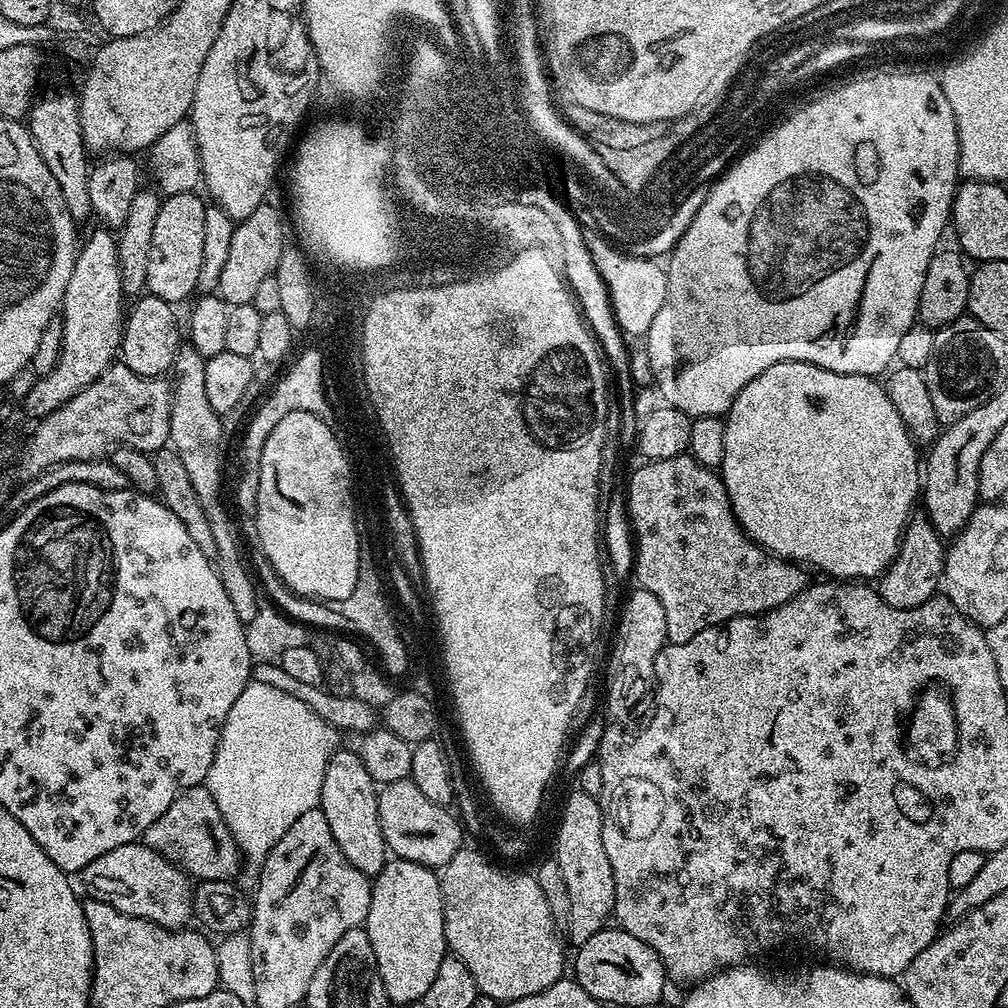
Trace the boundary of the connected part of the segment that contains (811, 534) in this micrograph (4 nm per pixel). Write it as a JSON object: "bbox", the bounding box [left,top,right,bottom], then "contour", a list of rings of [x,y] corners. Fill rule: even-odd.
{"bbox":[718,360,922,582],"contour":[[[783,360],[770,366],[770,370],[762,370],[754,382],[746,382],[746,386],[742,386],[723,421],[726,426],[726,458],[722,458],[718,469],[720,479],[726,486],[726,494],[730,498],[736,520],[756,545],[779,556],[781,560],[791,560],[809,569],[817,568],[825,572],[825,577],[841,582],[872,582],[884,575],[898,554],[900,537],[914,515],[912,507],[915,504],[917,507],[922,496],[922,456],[916,453],[919,452],[918,446],[913,442],[898,410],[894,410],[894,402],[890,402],[879,379],[858,374],[838,374],[810,362]]]}

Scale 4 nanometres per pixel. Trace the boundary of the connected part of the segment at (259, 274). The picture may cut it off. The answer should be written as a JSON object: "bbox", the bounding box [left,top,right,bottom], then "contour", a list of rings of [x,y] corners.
{"bbox":[218,203,286,306],"contour":[[[263,203],[258,206],[258,210],[254,210],[254,214],[250,214],[250,218],[236,224],[234,238],[230,238],[230,255],[226,257],[226,266],[222,266],[222,278],[218,289],[218,295],[225,304],[229,306],[233,304],[251,304],[254,294],[257,293],[257,287],[268,276],[275,273],[286,247],[286,241],[284,241],[284,222],[286,226],[286,220],[285,217],[283,220],[280,214],[282,214],[280,208]]]}

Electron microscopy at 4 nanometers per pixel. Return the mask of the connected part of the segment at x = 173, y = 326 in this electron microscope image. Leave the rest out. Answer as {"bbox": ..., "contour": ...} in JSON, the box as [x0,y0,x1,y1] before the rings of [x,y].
{"bbox":[119,294,182,377],"contour":[[[151,294],[141,295],[133,304],[136,305],[133,308],[131,305],[126,312],[119,359],[127,368],[134,370],[134,374],[163,377],[164,371],[175,365],[176,355],[182,347],[182,324],[176,321],[177,309]]]}

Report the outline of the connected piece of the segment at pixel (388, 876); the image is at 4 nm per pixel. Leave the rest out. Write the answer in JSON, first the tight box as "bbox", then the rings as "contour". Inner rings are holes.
{"bbox":[366,859,449,1005],"contour":[[[389,859],[372,880],[366,931],[389,1001],[396,1005],[425,999],[434,986],[438,966],[449,955],[439,875],[418,862]]]}

